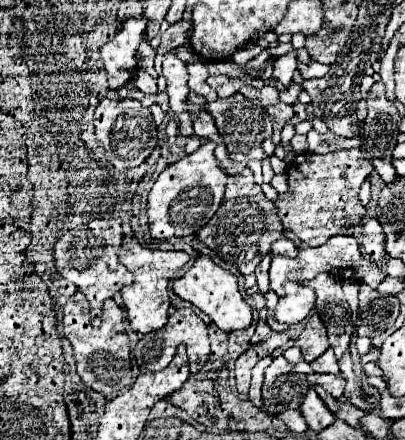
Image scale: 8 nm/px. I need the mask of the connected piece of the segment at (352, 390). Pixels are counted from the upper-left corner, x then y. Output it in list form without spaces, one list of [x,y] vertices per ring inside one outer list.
[[[349,353],[339,361],[339,367],[341,367],[341,373],[343,373],[345,381],[347,381],[345,393],[343,393],[343,395],[347,397],[347,401],[353,403],[355,407],[367,411],[367,413],[375,411],[375,399],[373,399],[373,397],[367,397],[367,395],[363,393],[361,379],[359,379],[359,377],[355,375],[355,371],[353,371],[353,363],[351,363],[351,355],[349,355]]]

